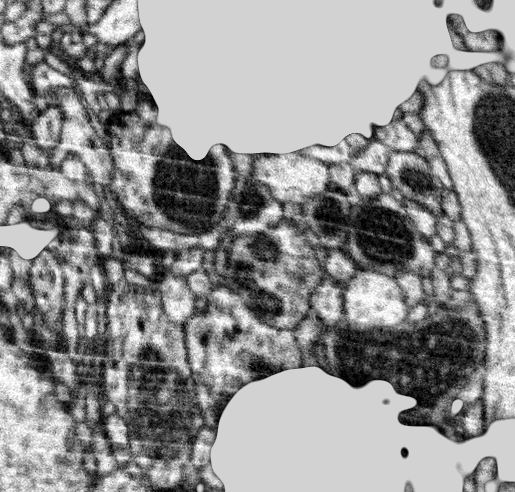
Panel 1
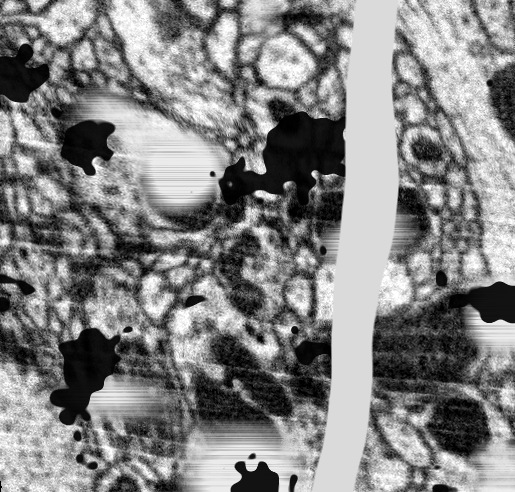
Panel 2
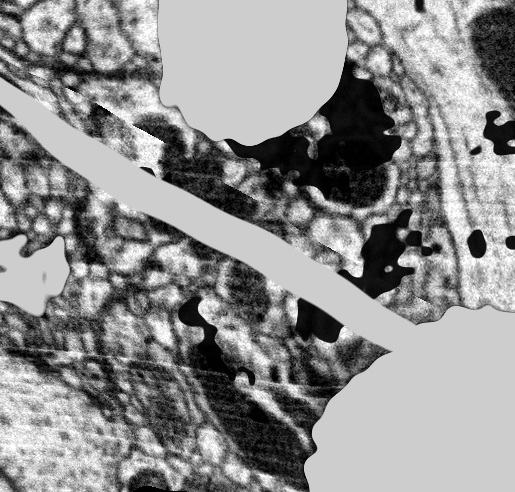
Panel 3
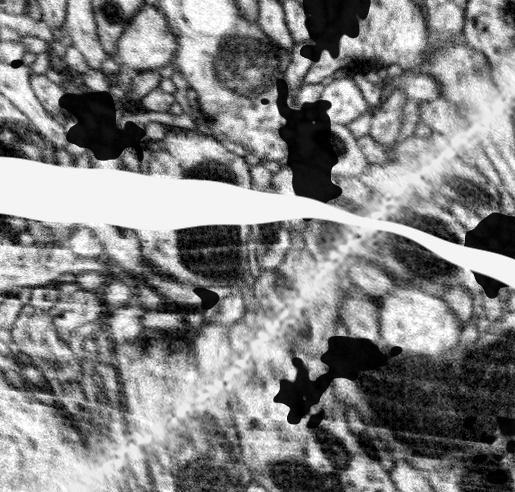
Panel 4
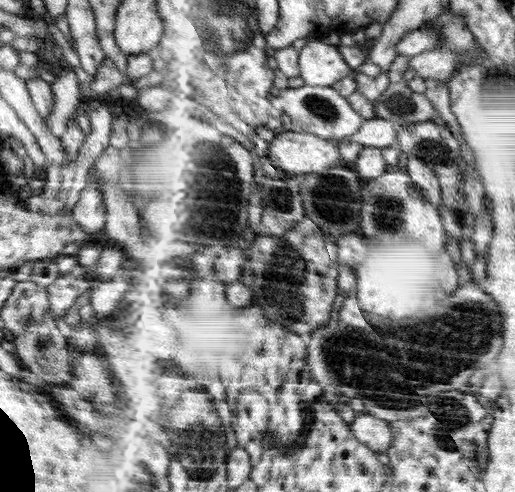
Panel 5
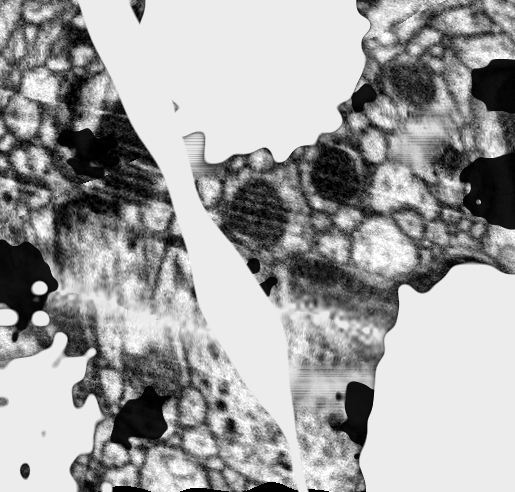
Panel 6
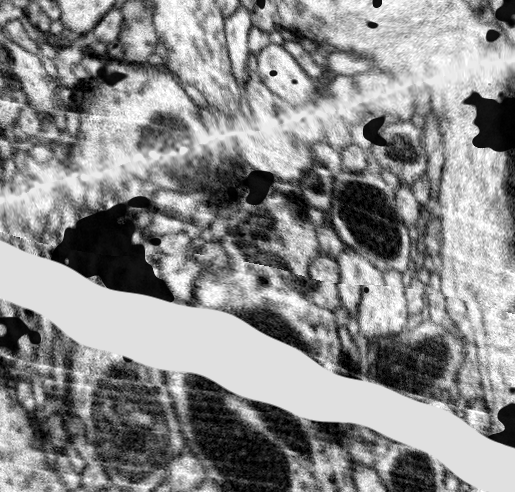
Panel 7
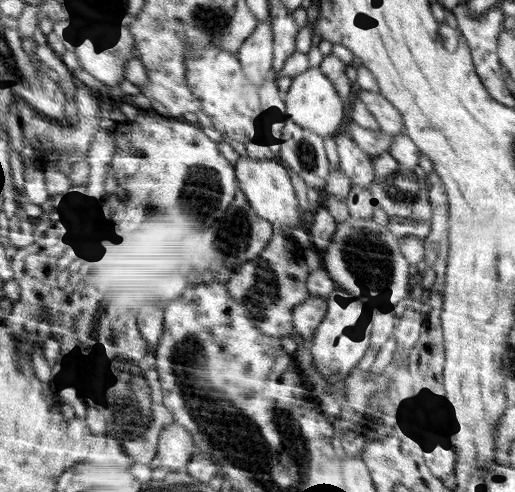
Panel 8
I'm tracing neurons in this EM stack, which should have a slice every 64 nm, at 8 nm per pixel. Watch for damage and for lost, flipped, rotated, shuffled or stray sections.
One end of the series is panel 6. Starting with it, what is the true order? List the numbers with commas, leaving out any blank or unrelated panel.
6, 5, 4, 1, 2, 7, 3, 8

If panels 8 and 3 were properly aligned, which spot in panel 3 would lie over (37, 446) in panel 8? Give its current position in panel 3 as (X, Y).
(89, 434)

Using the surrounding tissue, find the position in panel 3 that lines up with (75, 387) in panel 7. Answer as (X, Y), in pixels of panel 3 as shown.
(110, 368)

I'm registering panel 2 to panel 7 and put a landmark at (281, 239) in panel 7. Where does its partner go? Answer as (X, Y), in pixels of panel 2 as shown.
(262, 265)

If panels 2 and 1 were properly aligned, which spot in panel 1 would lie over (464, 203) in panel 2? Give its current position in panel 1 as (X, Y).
(455, 238)

